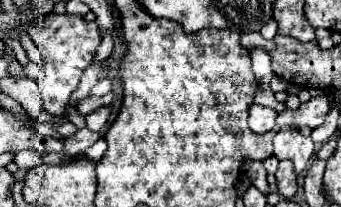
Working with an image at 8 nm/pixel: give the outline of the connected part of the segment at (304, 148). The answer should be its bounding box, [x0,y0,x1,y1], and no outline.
[274,126,316,174]

